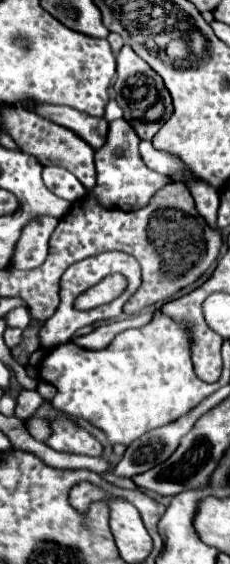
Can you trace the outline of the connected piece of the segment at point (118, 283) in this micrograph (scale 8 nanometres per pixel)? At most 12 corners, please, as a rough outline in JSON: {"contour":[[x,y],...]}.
{"contour":[[119,273],[79,295],[77,309],[99,307],[119,297],[127,280]]}

